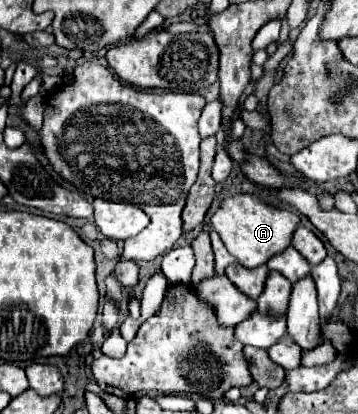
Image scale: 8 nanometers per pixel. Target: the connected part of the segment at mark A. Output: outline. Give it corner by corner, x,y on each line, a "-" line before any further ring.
238,194
226,198
210,222
212,230
218,232
224,246
238,260
238,264
246,268
256,268
290,246
292,234
300,224
300,216
296,212
284,212
282,208
270,206
256,194

